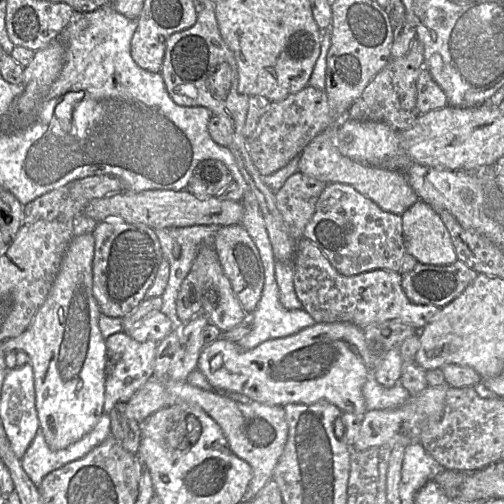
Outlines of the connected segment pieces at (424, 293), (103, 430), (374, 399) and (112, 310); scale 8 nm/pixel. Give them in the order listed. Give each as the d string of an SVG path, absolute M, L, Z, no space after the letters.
M457 260L445 266L417 264L415 268L402 275L402 289L407 298L421 305L434 305L439 308L457 298L477 277L478 273Z
M107 413L101 415L92 431L61 450L52 450L39 429L21 459L22 467L38 488L47 474L72 461L83 458L110 435L110 417Z
M372 375L364 384L362 392L367 411L394 409L403 405L410 397L409 392L400 383L386 388Z
M123 220L98 222L92 234L95 240L93 295L102 315L123 319L145 299L155 280L163 258L158 236L151 227Z

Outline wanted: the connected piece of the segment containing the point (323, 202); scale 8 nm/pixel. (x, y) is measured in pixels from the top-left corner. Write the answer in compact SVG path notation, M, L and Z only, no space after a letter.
M327 184L315 207L312 219L303 232L325 255L332 267L343 276L385 269L400 270L406 253L401 216L382 210L350 185Z

